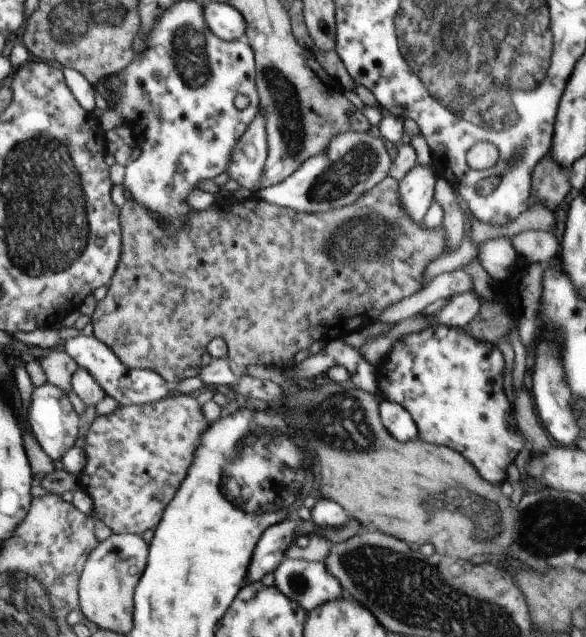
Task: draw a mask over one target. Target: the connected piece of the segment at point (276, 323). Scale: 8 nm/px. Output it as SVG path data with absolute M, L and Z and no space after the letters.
M388 176L351 205L346 205L338 210L326 211L324 214L299 213L291 208L284 208L257 197L232 202L232 204L215 201L207 209L190 210L185 220L185 226L179 233L167 233L158 215L145 209L144 205L137 203L134 199L127 200L121 207L120 215L121 259L107 288L106 296L97 304L91 317L93 334L99 341L107 344L126 366L135 369L154 369L170 384L169 388L175 394L176 386L181 380L198 378L202 368L202 354L207 350L207 344L216 337L221 337L227 344L228 359L240 368L255 364L280 367L292 363L297 352L306 350L315 342L324 341L325 344L328 344L330 340L338 340L350 332L361 332L362 329L368 328L369 324L376 324L384 309L394 303L399 303L402 299L411 297L426 286L427 284L423 283L423 277L427 266L447 252L445 228L440 225L438 228L429 229L413 221L403 207L398 189L399 181Z

